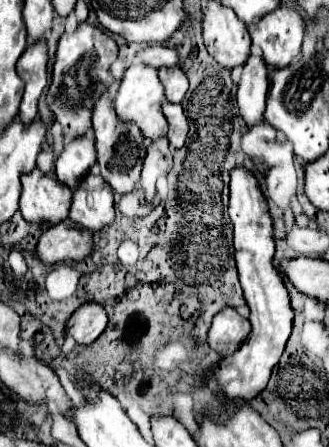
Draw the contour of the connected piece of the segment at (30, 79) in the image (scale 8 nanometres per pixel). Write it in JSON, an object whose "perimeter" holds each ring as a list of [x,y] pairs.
{"perimeter":[[[36,42],[34,46],[26,48],[24,54],[20,56],[16,70],[18,76],[24,82],[24,96],[22,96],[22,104],[20,104],[20,122],[24,126],[32,124],[38,116],[38,98],[48,82],[48,72],[46,72],[46,64],[48,64],[48,54],[46,54],[46,42]]]}

